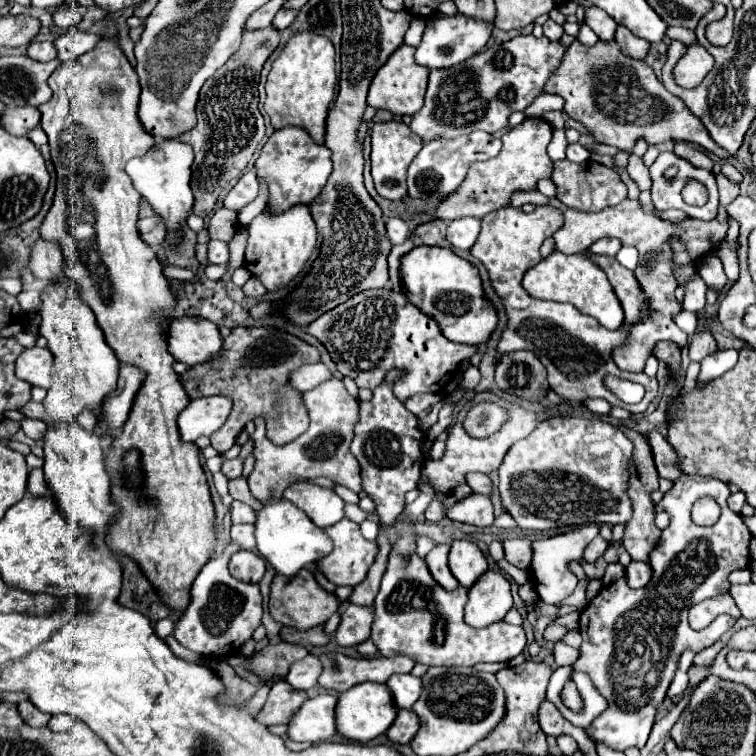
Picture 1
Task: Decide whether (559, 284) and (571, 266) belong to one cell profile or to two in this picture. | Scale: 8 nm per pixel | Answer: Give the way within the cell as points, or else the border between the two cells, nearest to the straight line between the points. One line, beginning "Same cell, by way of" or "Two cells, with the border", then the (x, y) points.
Same cell, by way of (566, 275)

